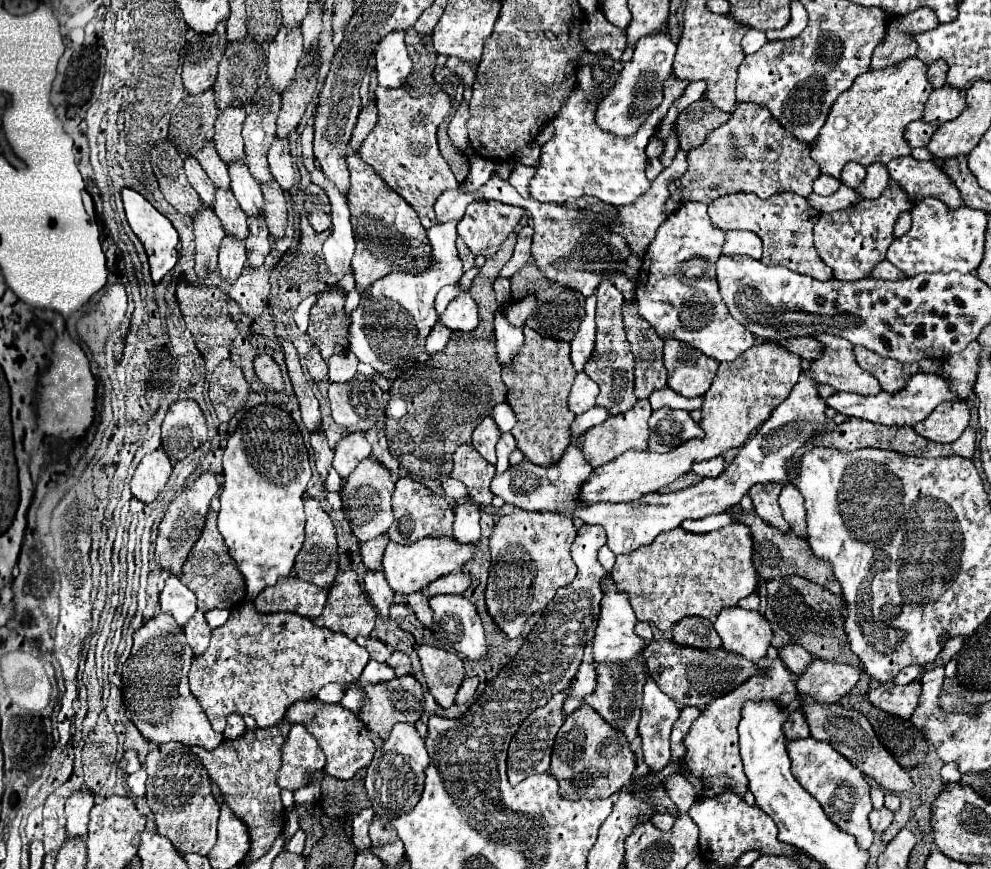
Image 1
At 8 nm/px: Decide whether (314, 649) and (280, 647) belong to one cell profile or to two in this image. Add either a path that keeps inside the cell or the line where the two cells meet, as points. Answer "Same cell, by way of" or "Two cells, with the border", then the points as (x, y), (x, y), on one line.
Same cell, by way of (295, 643)

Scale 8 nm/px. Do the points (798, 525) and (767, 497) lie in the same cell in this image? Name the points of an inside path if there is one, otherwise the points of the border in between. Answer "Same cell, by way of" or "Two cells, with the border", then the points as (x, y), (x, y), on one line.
Two cells, with the border (782, 486), (782, 491), (780, 492), (778, 502), (784, 520), (786, 520), (786, 522), (790, 525), (790, 530)

